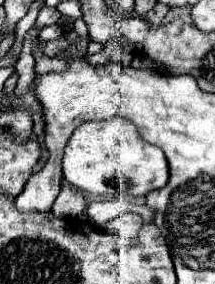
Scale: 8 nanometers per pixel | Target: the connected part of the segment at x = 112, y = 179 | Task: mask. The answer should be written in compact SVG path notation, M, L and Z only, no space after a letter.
M130 119L82 123L70 137L62 157L64 179L78 189L102 197L142 197L168 183L168 161L162 149L146 143Z

